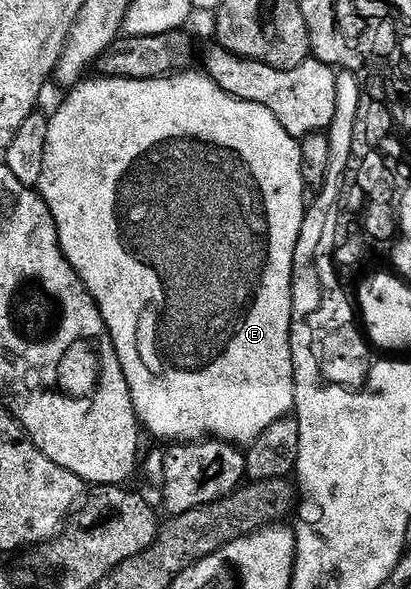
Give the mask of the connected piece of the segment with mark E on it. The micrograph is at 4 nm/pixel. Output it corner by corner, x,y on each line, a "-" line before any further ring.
181,70
176,74
166,76
155,76
149,80
133,80
130,77
123,76
106,76
104,78
86,79
84,82
76,85
68,93
69,96
57,108
57,113
53,117
48,117
47,127
45,130
45,148
41,155
41,177
37,179
36,187
39,189
39,195
45,200
45,205
51,210
55,218
55,226
59,234
59,242
67,262
79,274
79,278
84,282
85,288
93,295
93,302
101,311
101,317
105,323
105,329
109,331
109,336
113,340
113,348
117,352
117,357
121,363
121,369
125,375
125,381
129,387
129,393
133,399
133,408
137,412
137,418
142,429
145,428
153,436
166,436
169,442
177,442
182,438
220,438
226,442
238,442
246,436
252,438
263,434
267,426
271,426
277,420
284,420
294,411
293,406
293,355
289,349
289,329
291,327
291,309
292,309
292,276
293,276
293,254
296,248
296,239
300,234
300,227
303,226
304,216
307,211
307,201
305,195
307,189
303,182
301,173
301,146
300,143
283,130
283,126
263,106
255,102
246,100
237,100
233,96
227,95
220,86
208,76
200,71

